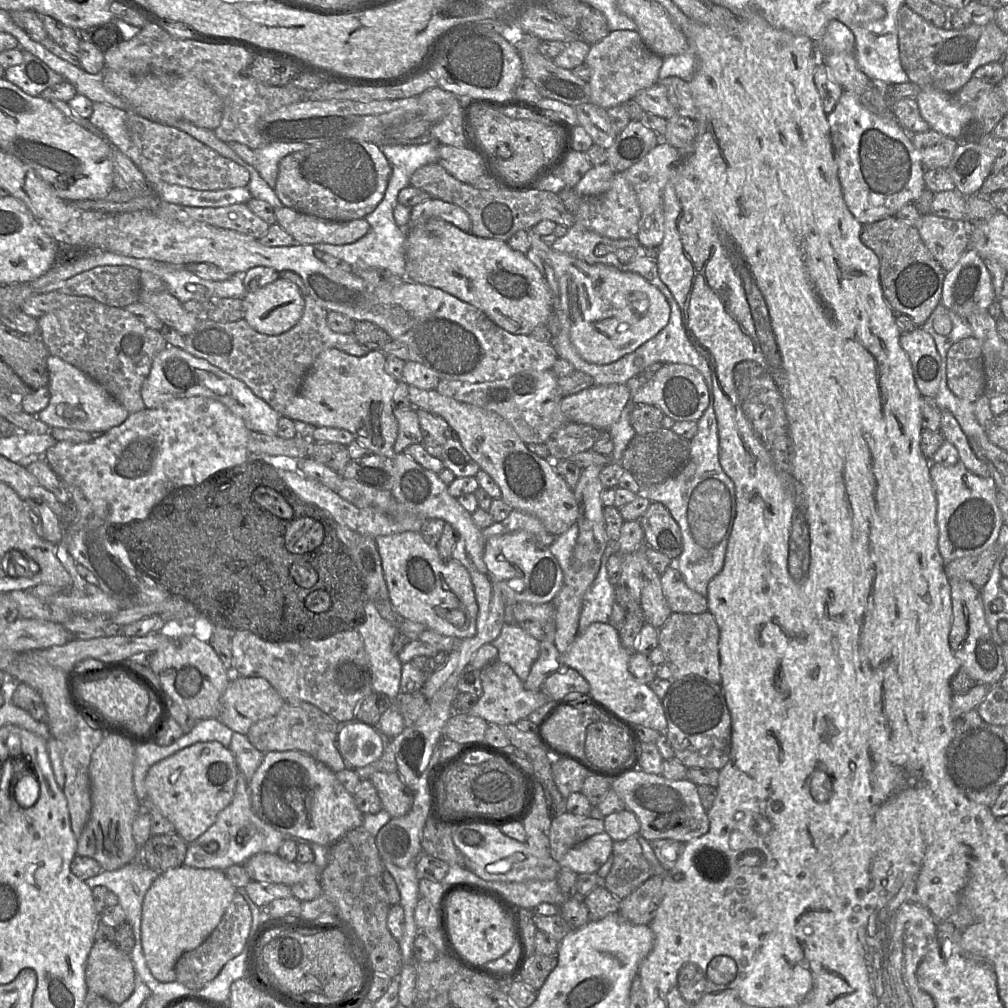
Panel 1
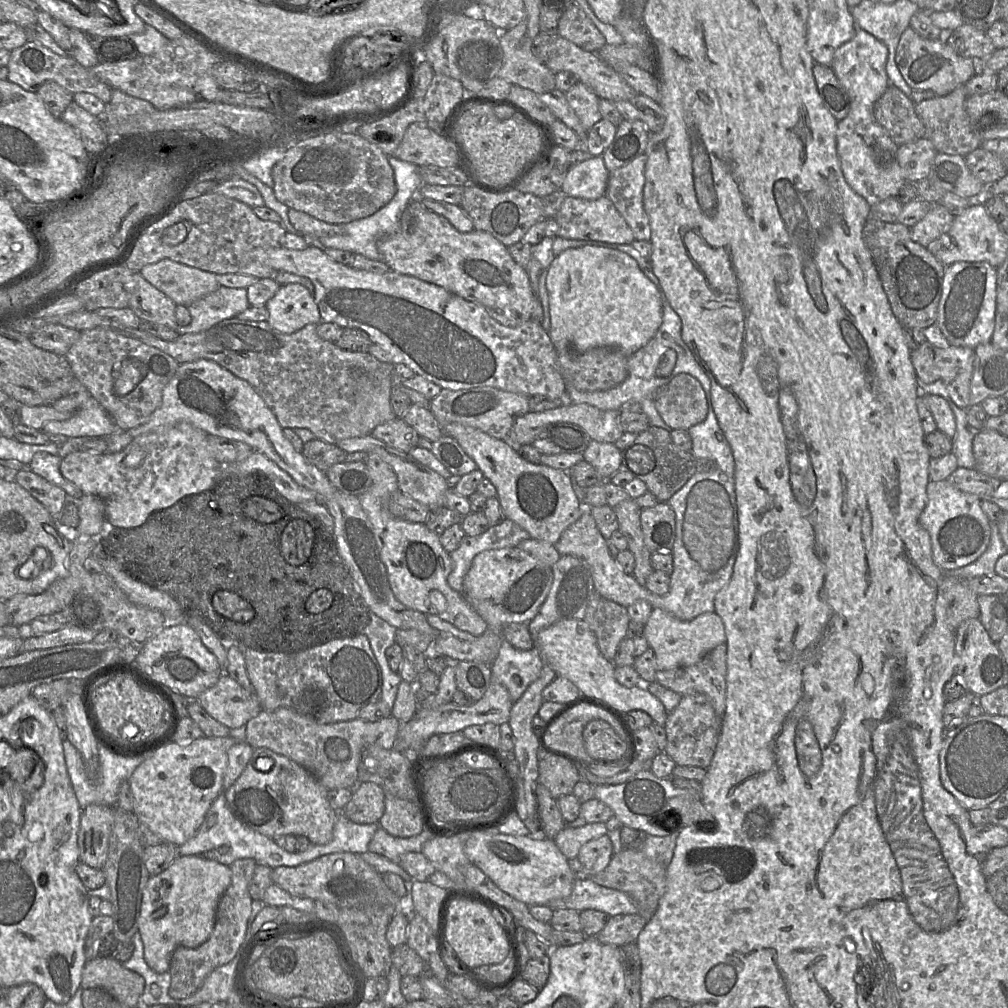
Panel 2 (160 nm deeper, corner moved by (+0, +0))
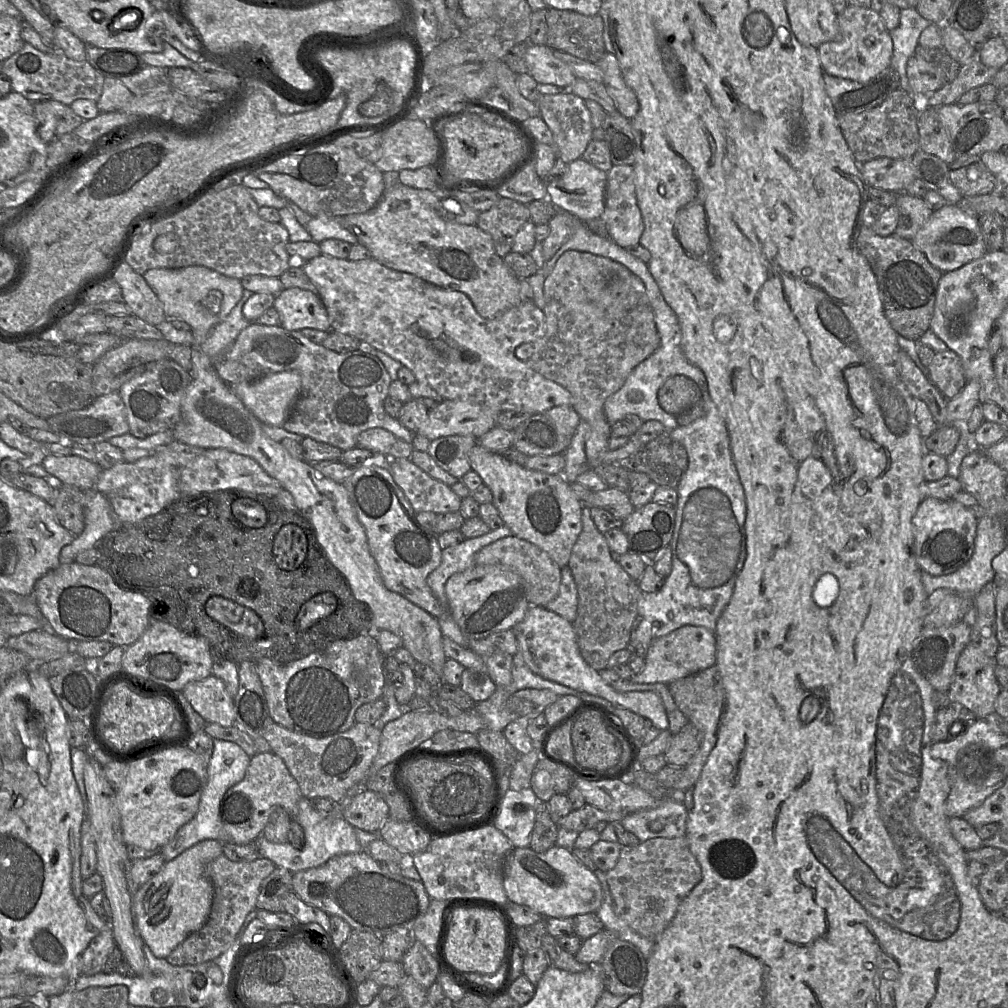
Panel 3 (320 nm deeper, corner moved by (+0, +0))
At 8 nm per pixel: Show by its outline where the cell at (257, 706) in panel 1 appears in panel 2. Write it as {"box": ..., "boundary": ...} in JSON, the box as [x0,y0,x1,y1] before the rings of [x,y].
{"box":[197,673,262,729],"boundary":[[[225,673],[197,700],[209,715],[230,729],[245,726],[262,710],[253,686],[246,690]]]}

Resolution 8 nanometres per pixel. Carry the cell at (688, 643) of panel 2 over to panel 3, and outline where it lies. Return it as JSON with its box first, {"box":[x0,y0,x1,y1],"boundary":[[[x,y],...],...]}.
{"box":[629,625,716,684],"boundary":[[[684,625],[665,636],[652,639],[645,656],[645,667],[629,681],[642,684],[669,684],[715,665],[716,653],[715,632],[703,626]]]}

